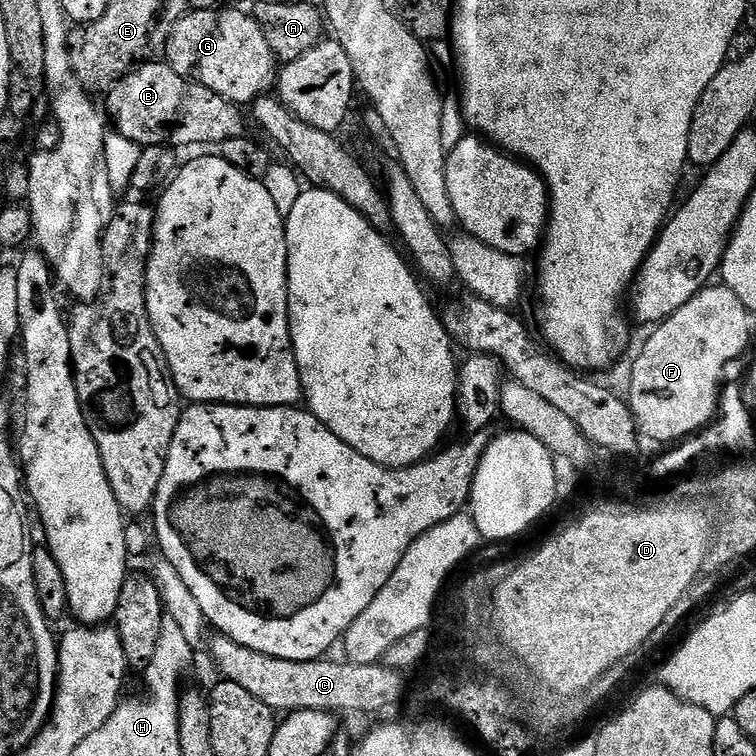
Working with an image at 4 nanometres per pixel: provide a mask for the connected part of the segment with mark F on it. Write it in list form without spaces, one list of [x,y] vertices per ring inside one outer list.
[[[709,286],[690,298],[690,302],[686,302],[686,306],[682,306],[682,310],[675,312],[669,320],[663,320],[649,331],[652,333],[648,341],[641,346],[632,364],[632,377],[628,380],[626,391],[628,406],[632,409],[641,437],[649,436],[668,446],[707,428],[717,419],[722,397],[720,379],[724,376],[724,367],[734,363],[748,348],[748,339],[752,336],[752,324],[748,319],[748,307],[740,301],[738,294],[734,294],[734,290]]]

